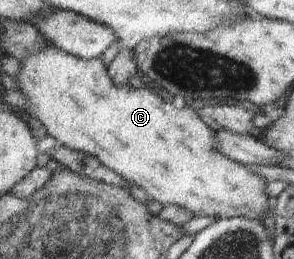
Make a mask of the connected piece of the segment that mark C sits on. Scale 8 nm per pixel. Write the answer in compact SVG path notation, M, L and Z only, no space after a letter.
M50 44L33 54L33 56L27 56L20 60L21 71L16 75L17 82L19 82L18 92L23 92L23 96L27 96L27 108L24 112L27 112L29 116L40 121L46 129L46 132L51 137L54 137L60 145L64 145L66 148L71 149L76 152L87 152L91 156L95 156L100 162L103 162L104 166L111 168L111 170L116 171L117 174L123 176L129 183L144 190L150 200L159 202L159 204L165 206L167 204L175 205L178 208L188 211L191 216L198 217L212 217L216 218L217 221L225 220L229 218L249 218L255 220L255 222L263 222L264 216L274 209L271 205L271 198L267 196L267 180L264 177L253 173L248 170L247 167L234 159L231 159L229 155L223 154L219 150L219 134L214 130L211 130L201 118L200 114L197 114L195 110L191 108L176 108L176 105L172 102L165 102L162 100L158 94L149 88L132 88L131 86L119 86L110 78L108 68L103 64L102 58L93 58L93 60L83 60L79 56L73 56L61 48L55 47Z

